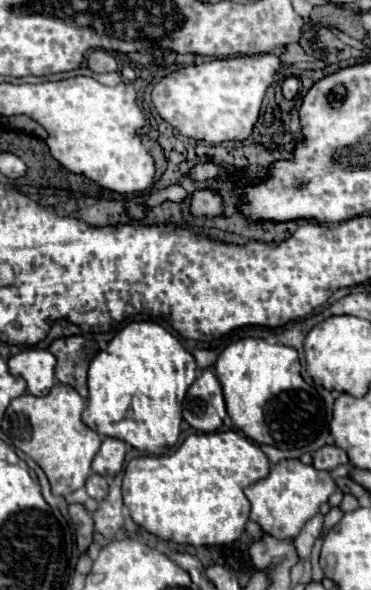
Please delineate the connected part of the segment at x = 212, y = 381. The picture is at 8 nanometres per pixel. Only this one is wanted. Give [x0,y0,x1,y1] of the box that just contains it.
[184,371,226,431]

